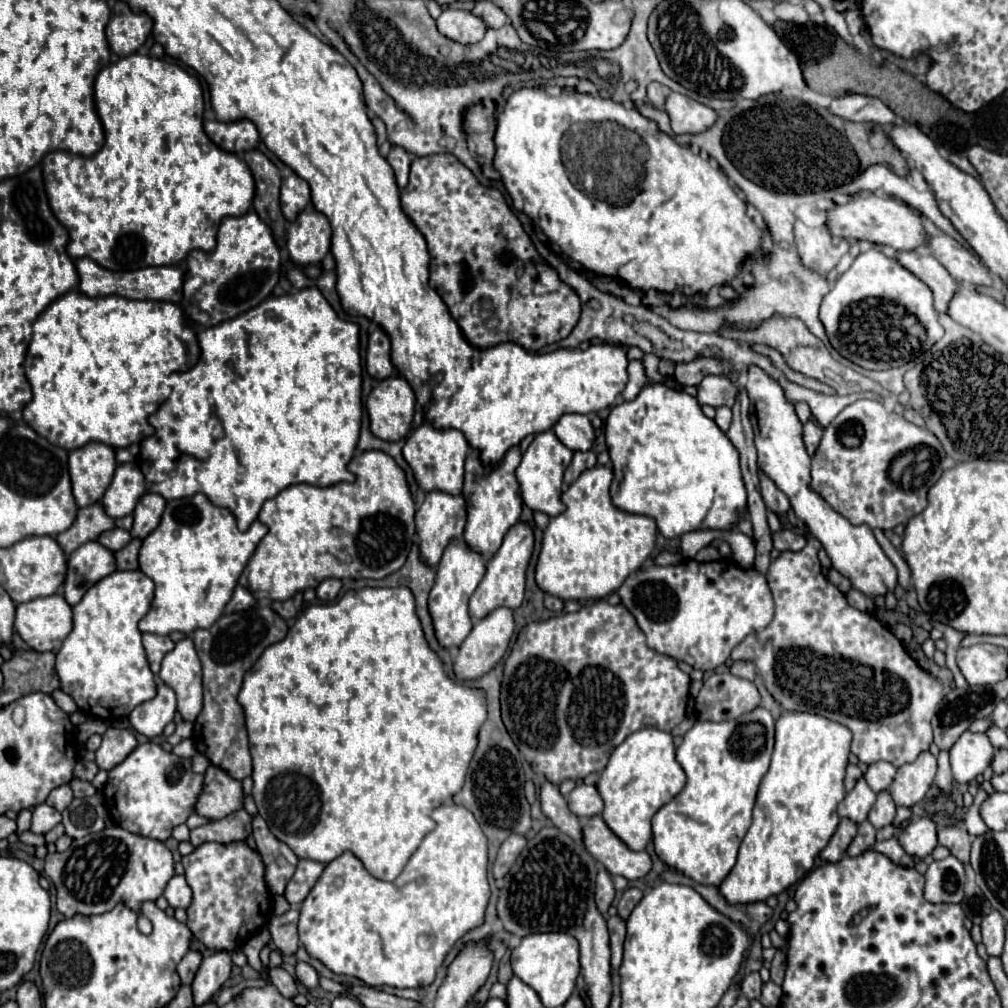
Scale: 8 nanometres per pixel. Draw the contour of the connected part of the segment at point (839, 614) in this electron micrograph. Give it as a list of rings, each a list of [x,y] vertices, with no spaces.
[[[809,535],[807,545],[801,551],[783,551],[771,561],[767,583],[775,599],[775,617],[765,629],[741,641],[733,649],[731,659],[755,663],[765,687],[783,709],[819,713],[849,727],[853,731],[851,753],[855,753],[861,763],[871,765],[887,761],[895,767],[911,763],[921,751],[927,751],[933,741],[931,717],[947,689],[923,671],[911,655],[907,655],[903,643],[889,629],[885,629],[875,617],[847,603],[845,595],[841,595],[841,591],[823,575],[817,559],[819,549],[821,543]]]

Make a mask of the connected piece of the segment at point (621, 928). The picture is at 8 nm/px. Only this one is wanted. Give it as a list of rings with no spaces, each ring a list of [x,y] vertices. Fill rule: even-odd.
[[[615,915],[607,919],[609,925],[609,935],[611,935],[611,969],[617,973],[621,967],[621,957],[623,957],[623,941],[625,941],[625,923]]]

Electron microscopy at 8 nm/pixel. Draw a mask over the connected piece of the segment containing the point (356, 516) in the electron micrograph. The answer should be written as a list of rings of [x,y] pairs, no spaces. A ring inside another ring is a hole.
[[[383,451],[357,453],[349,471],[359,477],[359,485],[367,487],[367,493],[361,491],[361,501],[355,505],[343,505],[343,499],[351,501],[349,497],[355,493],[355,485],[349,483],[327,489],[291,485],[263,505],[259,521],[269,527],[269,533],[249,559],[239,579],[241,587],[257,599],[285,601],[297,591],[317,587],[327,577],[383,579],[405,565],[415,535],[415,503],[405,471]]]

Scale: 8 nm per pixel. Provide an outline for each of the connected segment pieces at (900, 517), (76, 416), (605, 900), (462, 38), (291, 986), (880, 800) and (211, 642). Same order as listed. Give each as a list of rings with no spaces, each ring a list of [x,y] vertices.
[[[859,399],[843,409],[829,427],[825,427],[819,449],[813,455],[811,487],[853,525],[865,523],[871,529],[895,529],[927,507],[927,491],[939,481],[943,473],[941,455],[943,445],[929,429],[917,427],[903,415],[887,411],[879,401]]]
[[[69,291],[63,297],[55,299],[39,315],[39,319],[33,323],[33,337],[31,337],[31,345],[29,345],[27,359],[25,359],[25,373],[27,373],[27,379],[29,379],[31,387],[33,387],[33,401],[23,409],[23,421],[31,429],[35,429],[35,433],[39,433],[41,437],[47,437],[47,441],[51,441],[53,445],[63,447],[67,451],[83,447],[89,441],[99,441],[99,443],[105,443],[105,445],[109,445],[113,449],[129,447],[129,445],[139,443],[145,437],[155,433],[147,419],[169,397],[171,387],[165,385],[165,379],[169,379],[171,373],[175,373],[175,371],[187,371],[191,365],[195,365],[199,361],[199,355],[201,355],[201,349],[199,349],[199,343],[197,343],[197,327],[191,325],[185,311],[175,303],[167,303],[167,301],[133,301],[133,299],[125,299],[125,297],[119,297],[119,295],[87,297],[81,291]]]
[[[601,869],[597,873],[597,893],[595,893],[595,901],[597,901],[597,907],[603,915],[607,915],[607,909],[611,905],[615,897],[615,889],[613,889],[613,883],[611,883],[611,877],[605,869]]]
[[[445,9],[437,17],[437,29],[459,43],[477,43],[483,39],[487,25],[481,17],[463,9]]]
[[[279,967],[271,969],[271,981],[283,993],[283,997],[291,999],[291,997],[297,995],[297,983],[285,969],[279,969]]]
[[[887,791],[877,795],[877,801],[873,805],[873,809],[869,811],[869,823],[875,829],[881,829],[885,825],[891,825],[895,819],[895,803],[891,799],[891,795]]]
[[[259,603],[249,611],[223,615],[211,629],[199,629],[193,633],[193,643],[203,665],[205,693],[203,711],[195,721],[191,739],[199,753],[207,755],[213,765],[225,769],[227,773],[231,773],[231,777],[245,779],[247,775],[251,775],[251,753],[245,729],[245,713],[237,701],[243,677],[261,657],[261,653],[269,645],[283,641],[285,635],[287,623],[283,621],[281,625],[281,617],[267,603]]]

